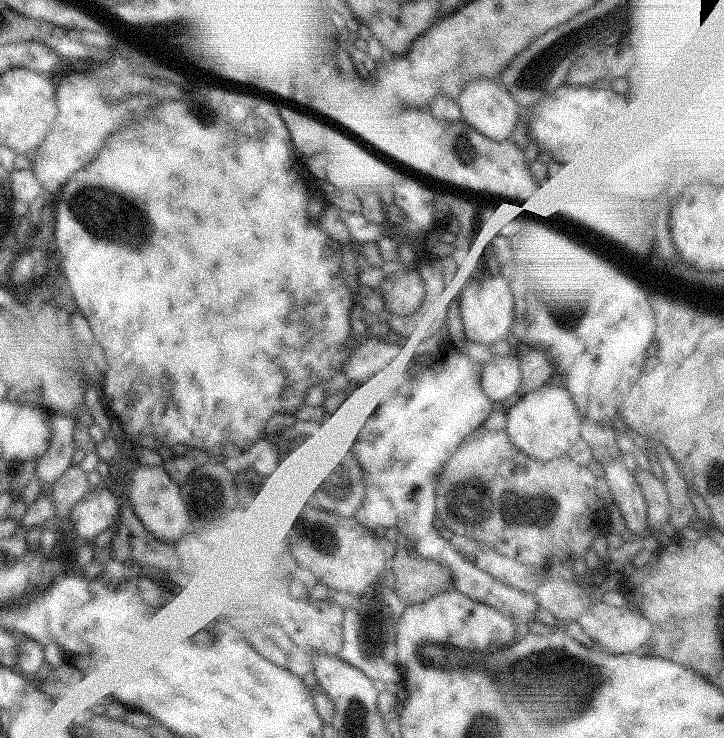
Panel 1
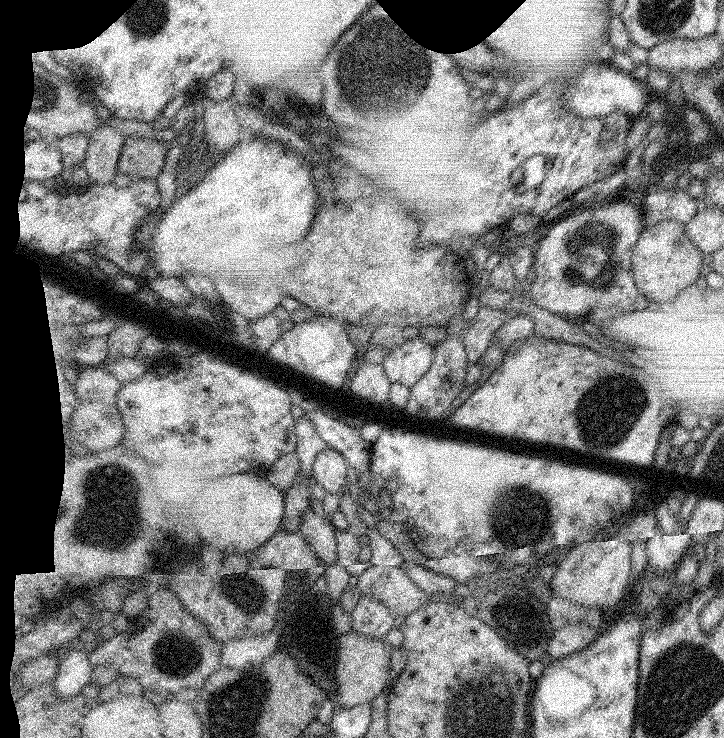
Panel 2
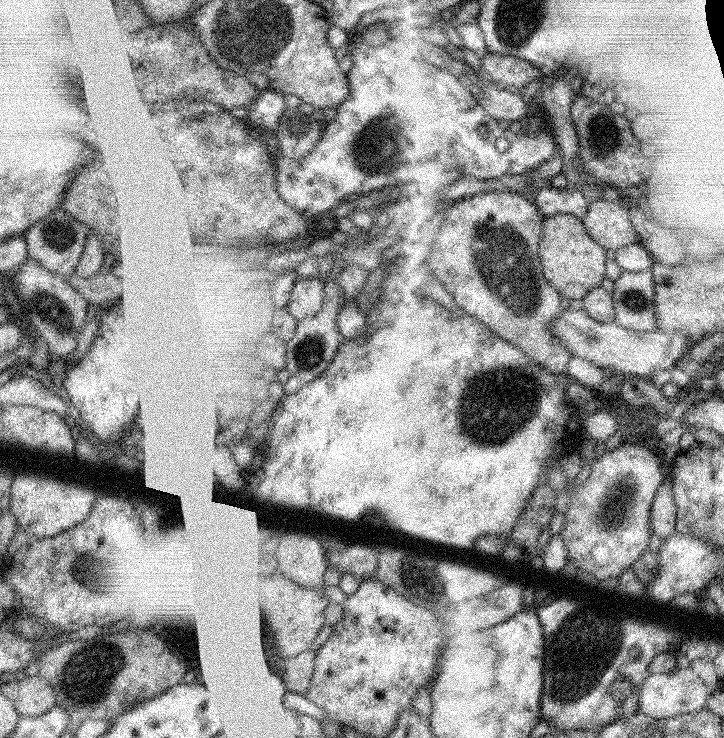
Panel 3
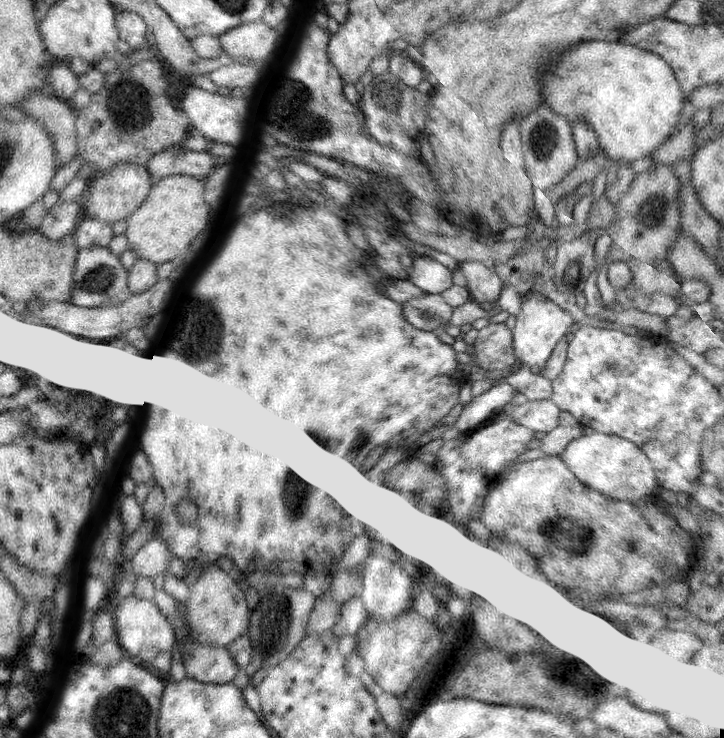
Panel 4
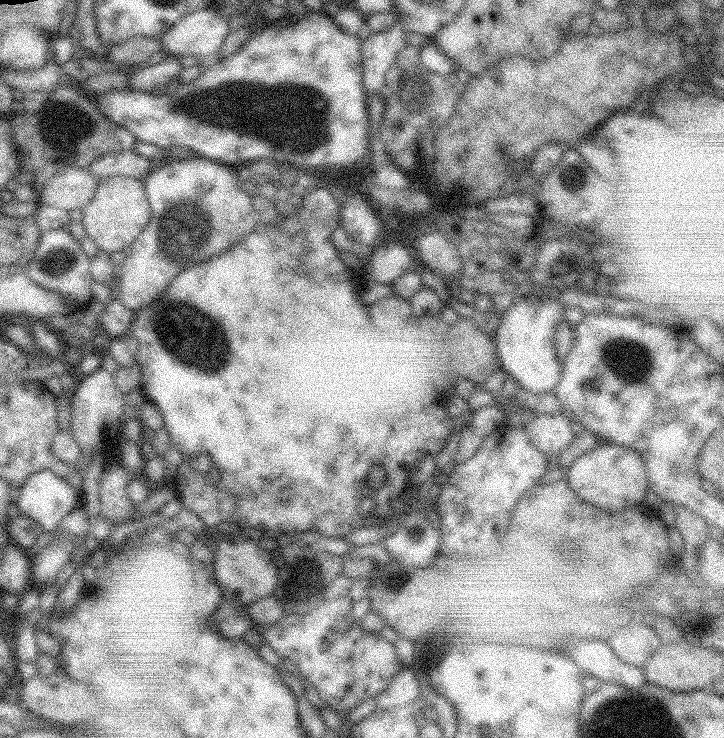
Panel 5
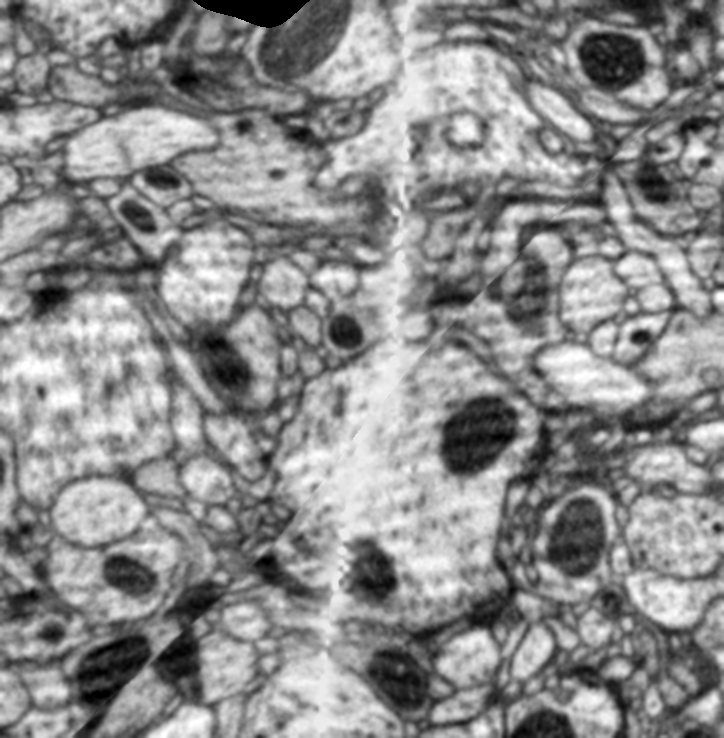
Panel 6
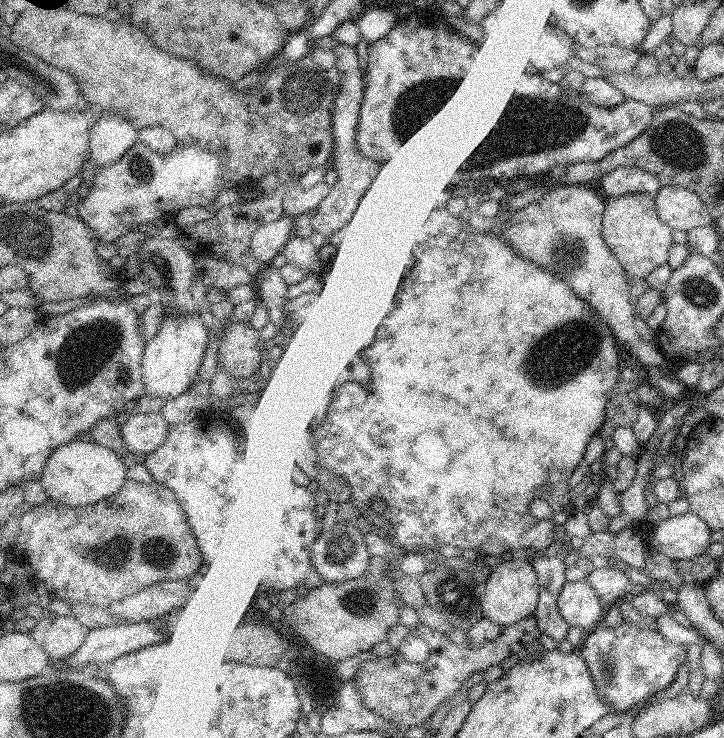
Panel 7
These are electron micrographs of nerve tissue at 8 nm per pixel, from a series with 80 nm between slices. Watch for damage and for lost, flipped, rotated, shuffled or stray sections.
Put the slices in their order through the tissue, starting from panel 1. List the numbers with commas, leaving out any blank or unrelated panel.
1, 7, 5, 4, 3, 6, 2

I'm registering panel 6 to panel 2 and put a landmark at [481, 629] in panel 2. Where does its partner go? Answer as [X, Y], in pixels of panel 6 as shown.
[357, 679]

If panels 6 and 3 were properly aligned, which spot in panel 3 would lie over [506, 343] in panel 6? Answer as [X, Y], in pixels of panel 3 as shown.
[500, 311]

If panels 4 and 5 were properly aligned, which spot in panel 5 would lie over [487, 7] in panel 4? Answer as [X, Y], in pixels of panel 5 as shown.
[534, 44]

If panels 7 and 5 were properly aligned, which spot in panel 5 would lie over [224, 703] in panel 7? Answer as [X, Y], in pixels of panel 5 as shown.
[518, 679]

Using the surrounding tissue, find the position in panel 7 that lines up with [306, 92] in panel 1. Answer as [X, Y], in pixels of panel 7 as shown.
[316, 144]

